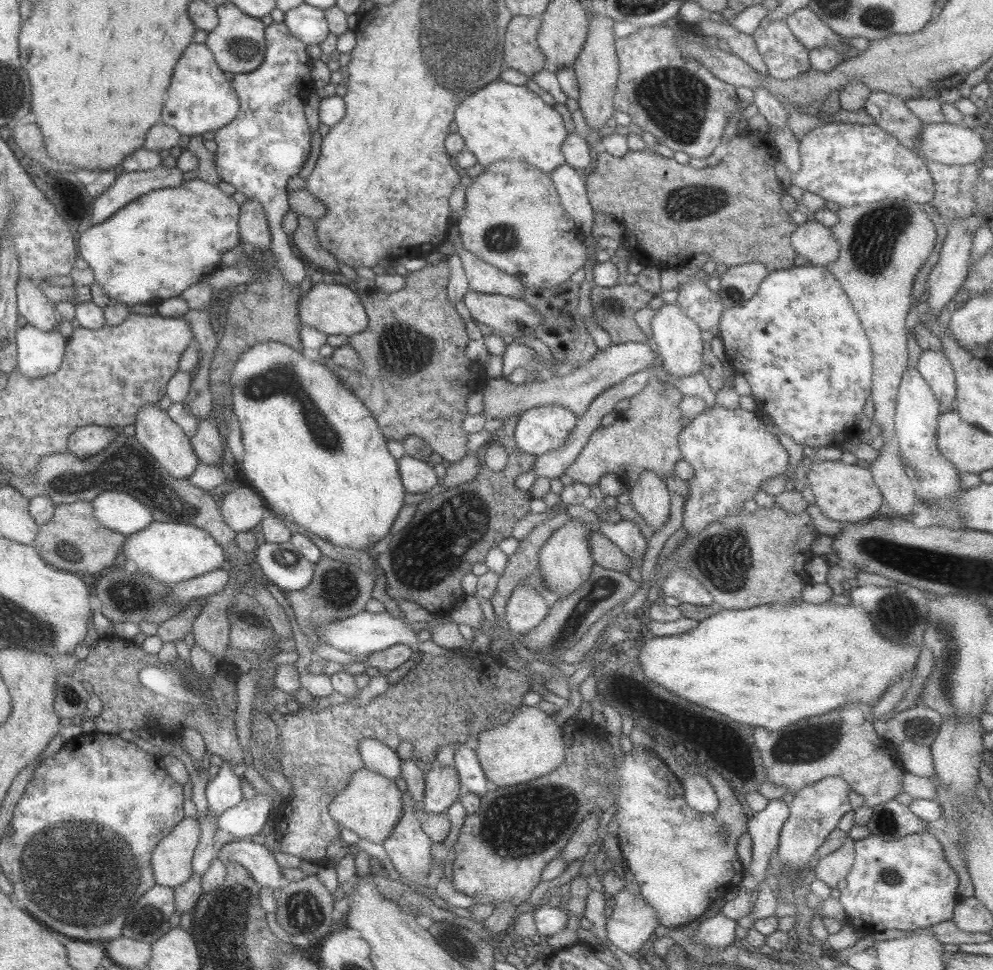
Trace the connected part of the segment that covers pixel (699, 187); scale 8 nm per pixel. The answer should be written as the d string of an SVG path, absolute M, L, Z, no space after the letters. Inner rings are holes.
M738 135L735 137L726 141L727 155L720 163L708 165L706 169L696 169L689 163L680 164L648 149L629 151L622 157L601 150L596 169L584 179L590 205L595 212L612 214L626 226L626 248L646 267L679 269L686 266L695 254L706 252L716 263L728 267L759 262L770 272L792 268L797 252L791 245L791 234L798 225L780 204L780 198L786 192L779 179L780 158L773 140L766 136L748 136L742 142Z

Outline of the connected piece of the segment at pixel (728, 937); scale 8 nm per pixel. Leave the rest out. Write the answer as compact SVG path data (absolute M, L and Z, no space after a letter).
M721 912L700 922L692 938L694 942L705 944L710 948L724 949L732 944L738 944L734 933L736 923L737 921Z

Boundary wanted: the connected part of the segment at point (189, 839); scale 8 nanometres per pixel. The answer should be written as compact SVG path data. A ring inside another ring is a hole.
M184 817L154 848L151 863L154 880L175 889L184 884L193 872L193 856L202 831L198 818Z

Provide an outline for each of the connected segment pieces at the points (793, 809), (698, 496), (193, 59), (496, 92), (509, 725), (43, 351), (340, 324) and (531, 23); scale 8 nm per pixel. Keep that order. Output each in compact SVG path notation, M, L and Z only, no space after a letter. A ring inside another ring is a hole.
M826 776L822 780L818 780L811 785L806 785L802 790L798 791L790 805L790 814L780 830L778 844L778 861L779 869L776 871L776 879L778 881L778 890L781 897L778 898L779 906L794 903L794 894L792 894L792 886L788 884L786 876L782 874L784 865L794 865L798 870L803 869L809 862L811 856L818 852L830 832L838 826L838 822L842 820L842 816L851 810L848 794L852 790L850 784L838 776Z
M718 404L713 408L706 408L696 418L686 421L678 436L678 446L682 451L682 458L694 467L694 476L686 480L688 496L684 502L682 528L687 531L687 536L680 541L680 545L706 529L710 523L740 513L744 510L745 501L754 498L766 480L788 470L788 460L790 460L788 452L780 444L776 434L768 431L764 421L765 419L756 411L744 410L742 407L732 410Z
M190 43L182 56L178 59L172 74L171 84L167 90L161 122L173 128L183 137L195 137L209 131L218 131L230 124L240 111L240 102L237 93L226 79L224 71L218 67L214 54L204 43Z
M501 79L489 83L459 104L454 121L458 125L457 134L465 141L465 149L484 167L510 158L551 173L566 164L561 147L569 133L563 117L525 85L508 84Z
M520 705L506 723L480 733L479 744L474 746L486 779L498 787L522 784L544 776L562 765L566 745L563 726L552 715L537 707Z
M57 309L55 314L58 324L52 332L40 330L30 324L18 327L17 368L28 378L54 374L64 360L69 340L61 333L60 325L63 318Z
M339 280L333 284L321 281L312 285L308 293L299 298L298 316L301 326L312 326L328 335L344 334L348 337L366 330L369 323L369 316L362 304L361 297Z
M512 16L505 34L505 67L521 72L528 79L547 68L546 56L537 42L540 27L540 16Z

